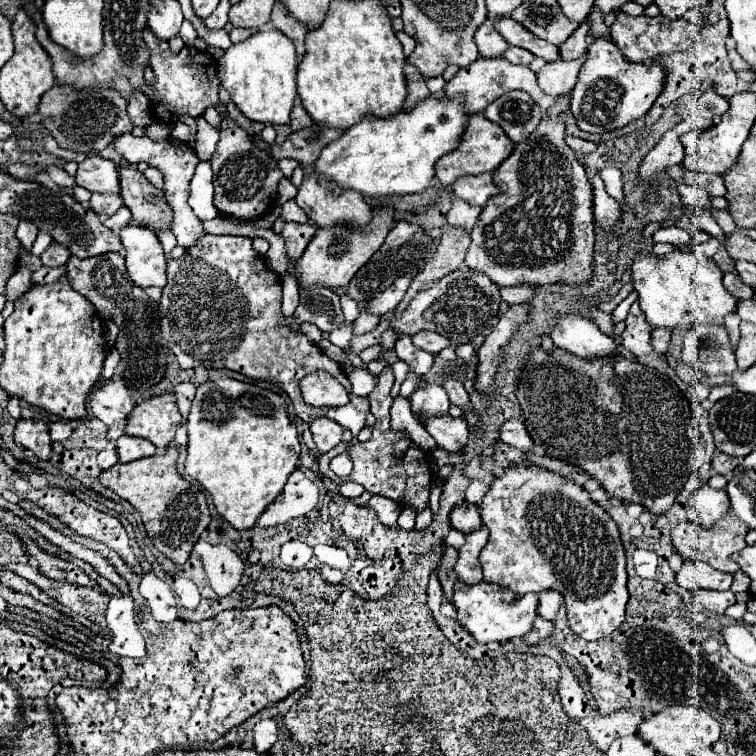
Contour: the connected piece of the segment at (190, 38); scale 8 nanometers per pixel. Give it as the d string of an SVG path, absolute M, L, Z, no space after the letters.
M188 20L183 21L179 33L181 35L184 44L187 46L192 46L194 40L198 37L195 28Z

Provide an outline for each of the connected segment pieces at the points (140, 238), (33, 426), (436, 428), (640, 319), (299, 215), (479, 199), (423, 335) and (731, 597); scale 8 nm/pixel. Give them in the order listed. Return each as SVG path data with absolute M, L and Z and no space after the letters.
M125 226L119 238L127 250L125 264L133 282L141 288L145 286L165 286L167 284L167 260L159 238L145 226Z
M19 420L15 428L15 442L31 450L39 460L49 460L51 456L51 438L49 428L43 420Z
M439 416L439 418L427 418L423 424L427 432L435 438L439 450L455 454L467 446L469 426L465 420L451 418L451 416Z
M637 302L631 306L625 318L625 332L621 334L621 346L635 354L637 358L645 358L653 352L651 348L651 328L645 324L645 316L641 316L641 308Z
M295 198L287 200L287 202L281 206L281 218L283 218L285 222L297 222L297 224L309 222L309 218L305 216L305 212L301 212L301 208L297 208Z
M481 174L481 176L469 176L465 182L457 182L451 186L453 194L465 202L469 202L471 206L479 206L485 208L489 198L499 194L501 188L493 182L493 174Z
M421 330L421 332L413 334L411 340L413 340L413 344L415 344L417 348L427 350L427 352L431 352L431 354L437 354L437 352L441 352L443 348L449 346L449 340L447 340L447 338L443 338L441 334L435 334L435 332L431 332L431 330Z
M695 590L693 596L707 608L717 614L723 614L731 604L735 604L735 594L731 590L725 592L713 592L713 590Z

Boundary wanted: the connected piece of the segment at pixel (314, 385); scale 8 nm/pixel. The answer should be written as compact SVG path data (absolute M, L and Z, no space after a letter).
M313 372L301 380L303 398L311 406L341 406L343 398L349 396L345 388L327 372Z

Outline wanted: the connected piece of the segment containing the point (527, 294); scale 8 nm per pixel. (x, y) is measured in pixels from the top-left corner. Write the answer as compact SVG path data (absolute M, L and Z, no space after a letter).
M519 284L519 286L509 286L509 288L499 288L501 298L509 304L527 304L529 298L537 294L537 286L529 284Z

